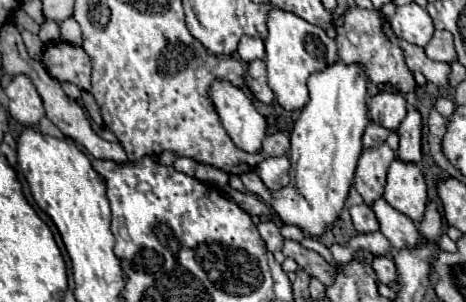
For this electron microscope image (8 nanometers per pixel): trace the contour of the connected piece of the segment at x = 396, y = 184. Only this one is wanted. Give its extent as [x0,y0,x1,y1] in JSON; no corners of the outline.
[384,160,428,222]

